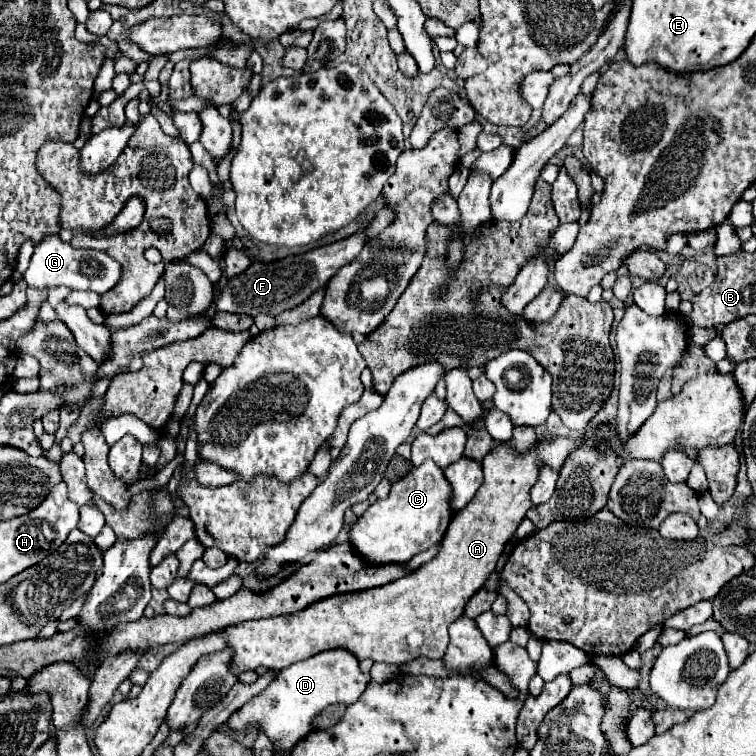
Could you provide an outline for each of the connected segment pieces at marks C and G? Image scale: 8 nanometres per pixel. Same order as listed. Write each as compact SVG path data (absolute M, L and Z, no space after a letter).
M426 460L418 468L412 468L402 480L392 484L386 500L376 500L348 530L348 542L362 556L366 564L404 564L414 554L438 544L448 528L450 516L450 484L442 470Z
M48 236L36 246L34 256L30 260L30 268L24 274L24 280L28 282L28 286L38 290L64 284L72 290L92 290L104 294L110 288L114 288L114 284L118 284L120 276L122 276L122 264L118 264L108 254L96 250L78 250L62 242L60 236Z

